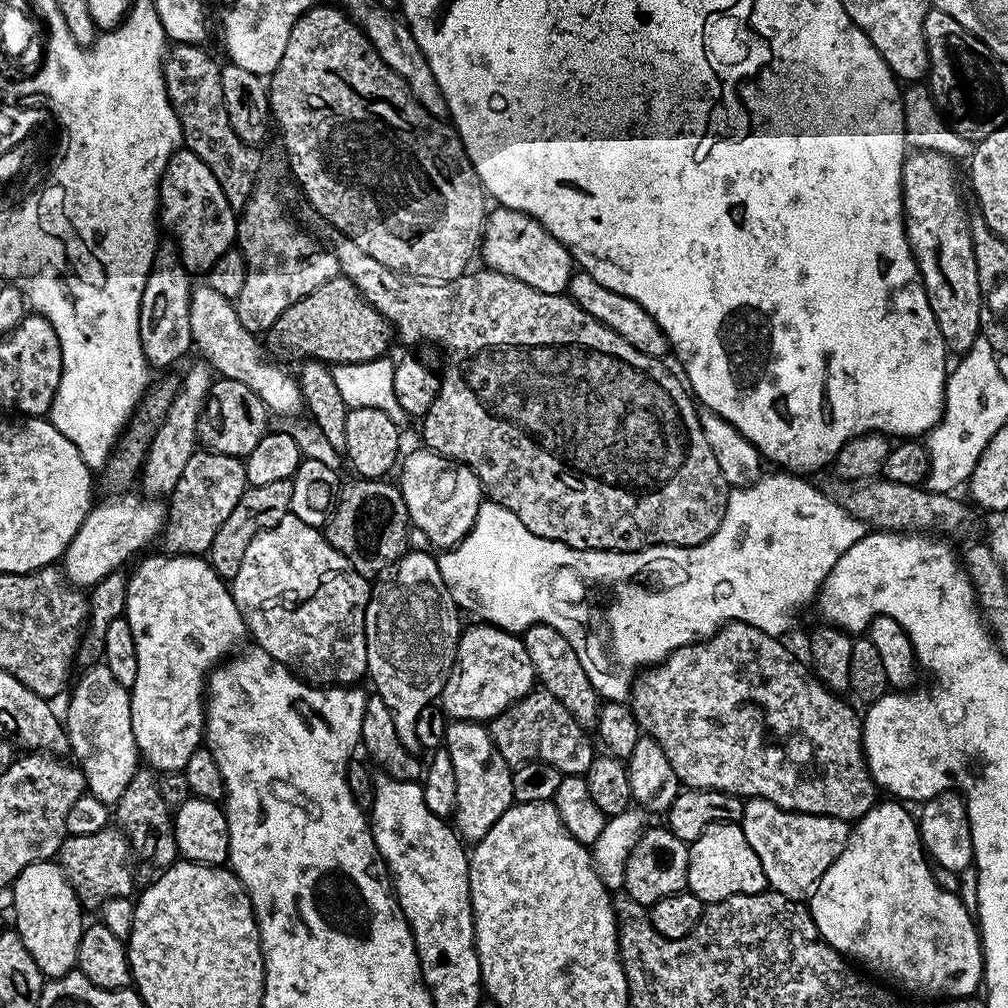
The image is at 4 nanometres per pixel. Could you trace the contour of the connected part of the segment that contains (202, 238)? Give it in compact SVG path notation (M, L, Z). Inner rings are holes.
M181 150L170 158L160 179L160 203L158 220L163 231L176 241L182 262L190 274L207 274L210 266L236 244L237 209L226 202L218 178L210 174L210 166L198 158L198 154Z

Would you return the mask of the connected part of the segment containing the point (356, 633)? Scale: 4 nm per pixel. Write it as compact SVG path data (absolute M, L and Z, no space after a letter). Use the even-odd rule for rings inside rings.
M296 516L282 517L272 528L258 533L254 542L246 546L242 566L230 581L232 597L241 611L256 610L264 603L274 606L261 610L256 625L253 628L251 625L251 639L253 636L256 639L253 641L265 648L277 665L285 664L280 666L313 686L355 685L360 679L365 679L368 670L364 615L370 595L369 577L359 572L357 576L312 580L310 584L300 580L299 585L284 584L283 599L276 599L272 595L272 572L284 572L284 552L280 552L284 544L272 540L272 536L280 536L280 532L288 532L288 536L304 536L304 540L308 540L308 532L300 532ZM302 594L308 597L296 600Z

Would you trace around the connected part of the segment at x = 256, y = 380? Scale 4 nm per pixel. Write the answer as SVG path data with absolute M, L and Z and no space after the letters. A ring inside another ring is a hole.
M206 282L193 287L190 294L190 330L195 351L201 352L213 369L223 379L242 382L250 386L258 398L268 407L269 413L280 416L296 416L304 408L304 396L295 375L284 368L279 368L272 360L264 357L260 349L257 333L246 330L236 313L233 301L222 298ZM220 371L220 372L219 372Z

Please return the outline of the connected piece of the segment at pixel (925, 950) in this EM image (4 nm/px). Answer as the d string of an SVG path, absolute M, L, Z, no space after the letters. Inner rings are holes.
M876 803L851 825L842 854L822 874L806 901L812 921L835 952L853 961L877 964L890 979L905 984L912 992L943 998L975 997L984 978L984 950L980 947L977 921L969 905L967 908L954 893L940 888L932 877L933 869L920 842L917 817L913 813L911 816L903 803L888 803L892 804Z

